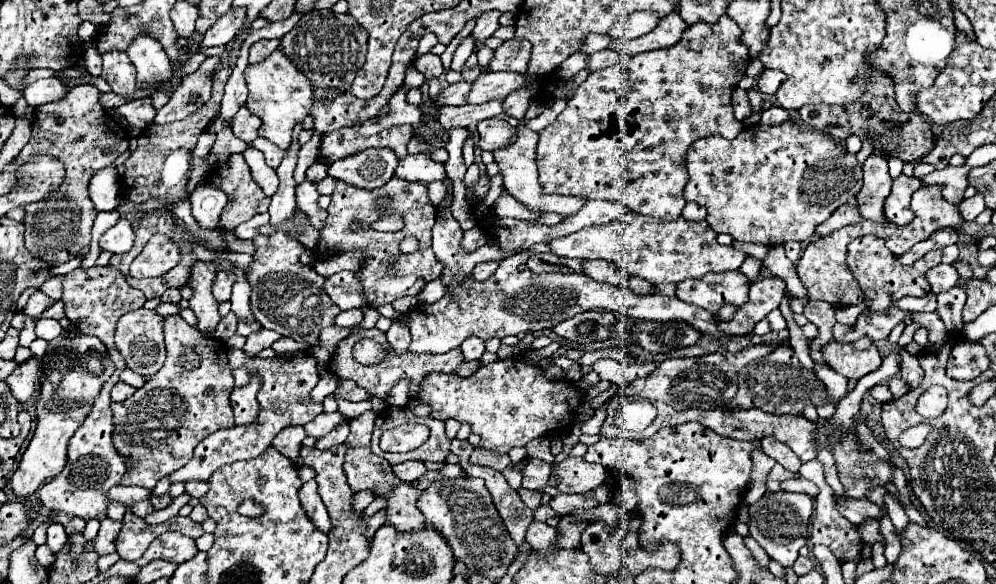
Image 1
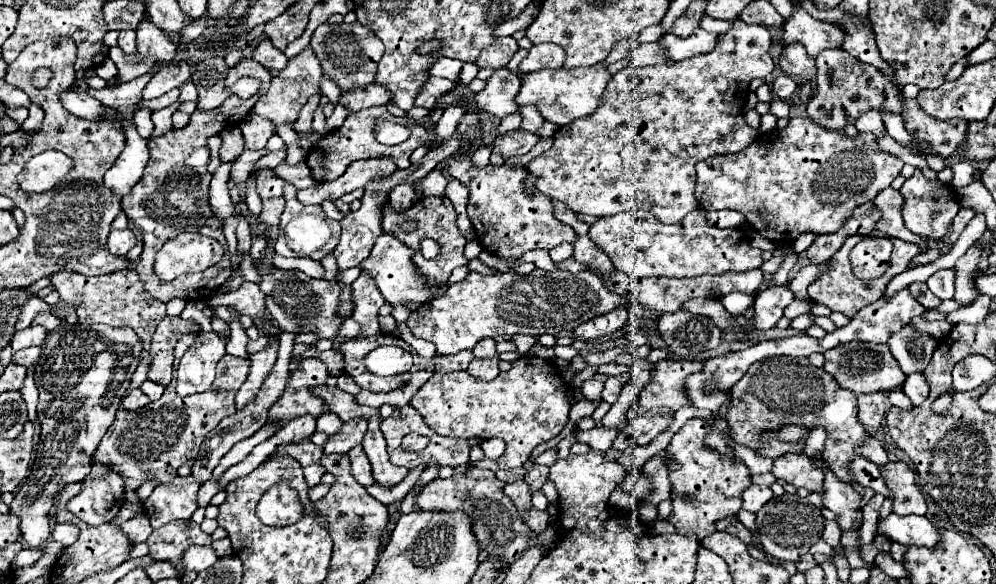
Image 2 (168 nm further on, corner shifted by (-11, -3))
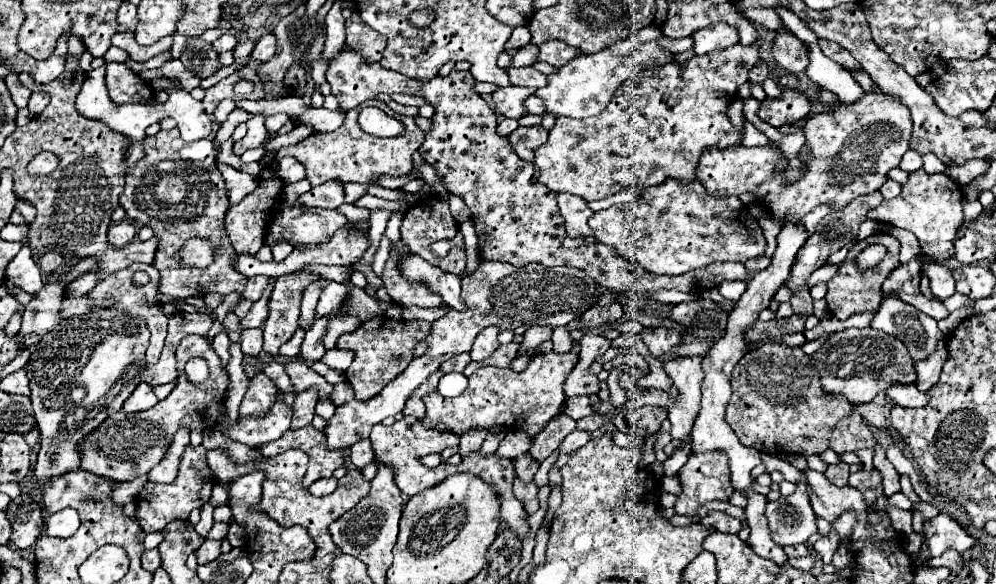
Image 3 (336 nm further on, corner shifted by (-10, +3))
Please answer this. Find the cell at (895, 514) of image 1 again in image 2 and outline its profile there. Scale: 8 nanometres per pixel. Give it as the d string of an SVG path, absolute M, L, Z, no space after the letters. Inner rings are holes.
M855 457L851 463L849 463L849 473L853 475L853 479L863 485L863 487L871 487L875 489L877 493L881 495L889 495L889 489L887 485L883 483L883 477L881 477L881 471L875 463L863 459L863 457Z

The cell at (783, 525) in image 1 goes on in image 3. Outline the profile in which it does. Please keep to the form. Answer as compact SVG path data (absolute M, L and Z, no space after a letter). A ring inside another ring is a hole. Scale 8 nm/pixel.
M804 485L788 497L778 497L766 505L766 519L772 533L772 541L780 547L806 543L816 533L816 515L810 507L810 499Z

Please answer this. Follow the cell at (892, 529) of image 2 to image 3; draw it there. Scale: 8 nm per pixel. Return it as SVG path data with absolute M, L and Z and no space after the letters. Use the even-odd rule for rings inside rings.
M946 513L936 515L934 519L924 521L924 531L922 531L924 543L930 551L932 557L942 555L946 549L956 549L956 551L966 551L976 545L976 539L970 537L952 517Z

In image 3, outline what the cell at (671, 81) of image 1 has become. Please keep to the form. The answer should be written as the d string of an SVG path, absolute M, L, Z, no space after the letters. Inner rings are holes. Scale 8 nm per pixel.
M736 43L732 47L726 47L726 49L718 49L718 51L712 51L712 53L706 53L702 57L692 57L684 63L668 63L668 65L662 65L658 69L644 69L644 73L638 73L626 81L620 83L620 87L616 89L612 101L608 103L608 107L598 113L596 117L586 117L586 119L572 119L572 117L560 117L556 119L556 125L554 129L550 131L548 135L548 141L544 145L540 145L536 151L534 151L534 165L540 169L540 183L544 183L546 187L550 187L552 191L556 193L572 193L572 195L578 195L586 201L600 201L600 199L606 199L606 197L612 197L616 193L620 193L622 189L628 189L632 185L636 185L640 191L648 189L648 187L656 187L660 185L662 181L668 181L668 179L674 179L678 181L680 185L686 185L690 181L696 179L696 165L698 165L698 159L702 155L704 149L710 149L710 147L716 147L716 149L728 149L728 147L734 147L734 145L740 145L742 139L744 139L744 129L736 129L730 121L730 117L726 115L726 109L730 105L730 101L734 101L738 97L738 87L742 83L748 81L748 71L760 61L760 51L756 45L742 45L742 43Z

